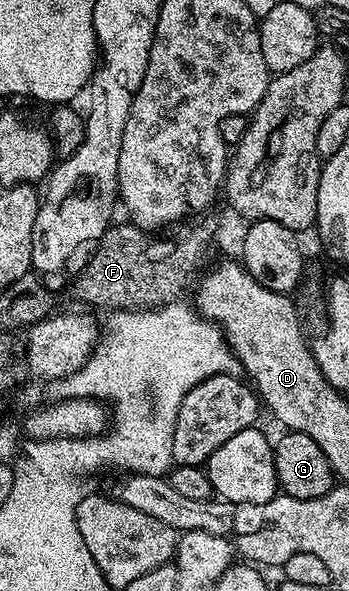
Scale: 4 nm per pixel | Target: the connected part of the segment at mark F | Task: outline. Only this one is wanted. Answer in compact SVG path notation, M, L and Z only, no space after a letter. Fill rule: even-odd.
M201 214L187 222L181 222L171 229L172 236L163 240L163 235L153 234L151 231L137 228L131 222L113 223L102 234L102 238L95 245L94 251L89 255L86 266L76 275L70 285L73 292L84 304L97 304L107 310L155 310L173 303L176 296L188 284L196 263L208 248L208 243L216 236L216 220L212 214Z

